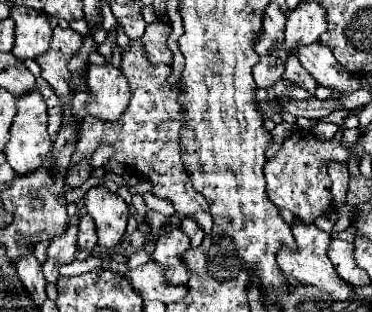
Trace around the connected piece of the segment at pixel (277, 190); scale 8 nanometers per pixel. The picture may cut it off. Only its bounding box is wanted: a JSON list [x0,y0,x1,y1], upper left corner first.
[264,133,348,223]

